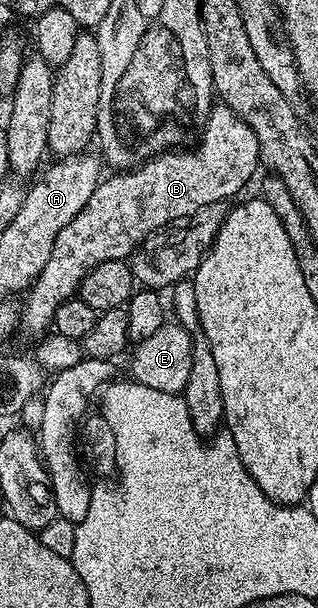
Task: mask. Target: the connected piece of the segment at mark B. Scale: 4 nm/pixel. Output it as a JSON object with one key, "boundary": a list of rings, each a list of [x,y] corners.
{"boundary":[[[217,103],[203,121],[204,129],[200,132],[200,148],[193,152],[185,150],[169,150],[144,161],[139,168],[120,170],[112,177],[101,179],[90,200],[67,222],[59,231],[54,241],[53,250],[46,266],[38,274],[26,295],[22,300],[20,313],[20,328],[28,331],[30,335],[40,338],[52,328],[52,319],[62,306],[62,302],[73,299],[80,291],[82,278],[94,270],[102,262],[114,262],[115,260],[128,260],[136,247],[143,242],[152,232],[156,232],[162,226],[173,224],[175,220],[184,220],[190,214],[202,210],[202,206],[222,204],[231,201],[231,196],[236,196],[252,180],[256,168],[260,164],[260,151],[258,140],[254,138],[254,132],[250,130],[234,110],[230,110],[225,104]]]}

